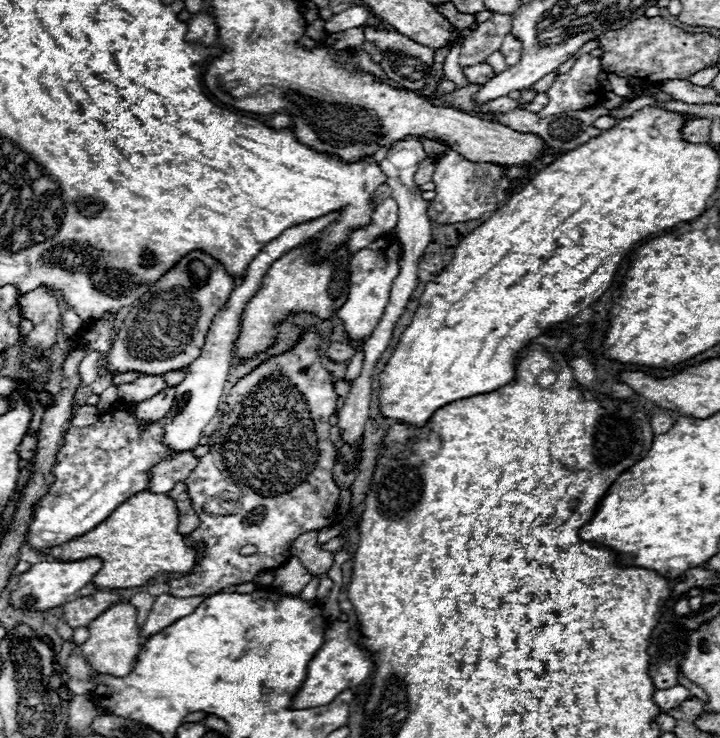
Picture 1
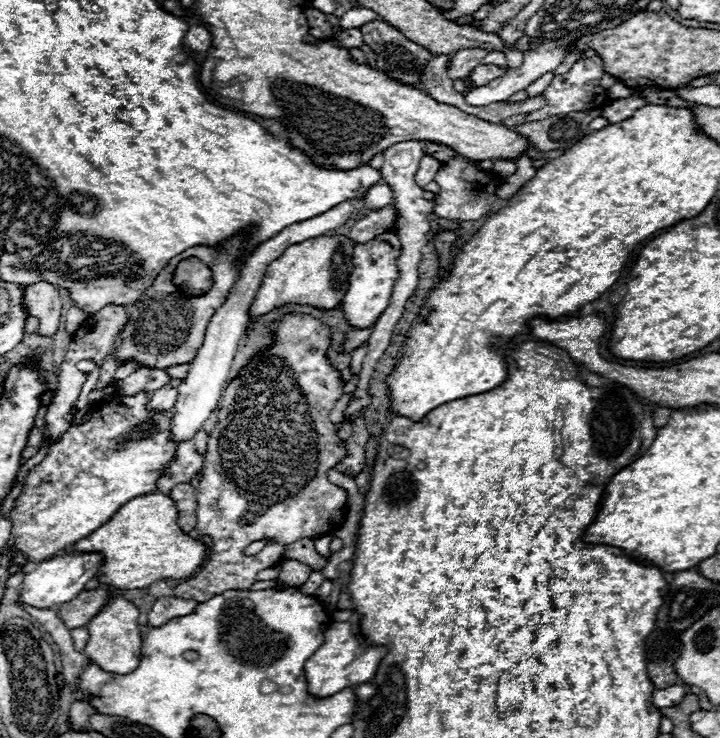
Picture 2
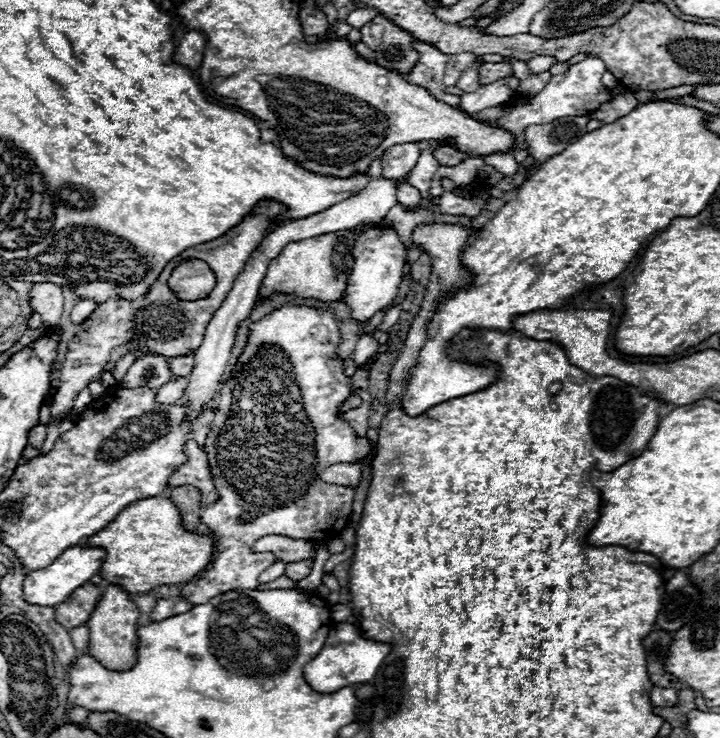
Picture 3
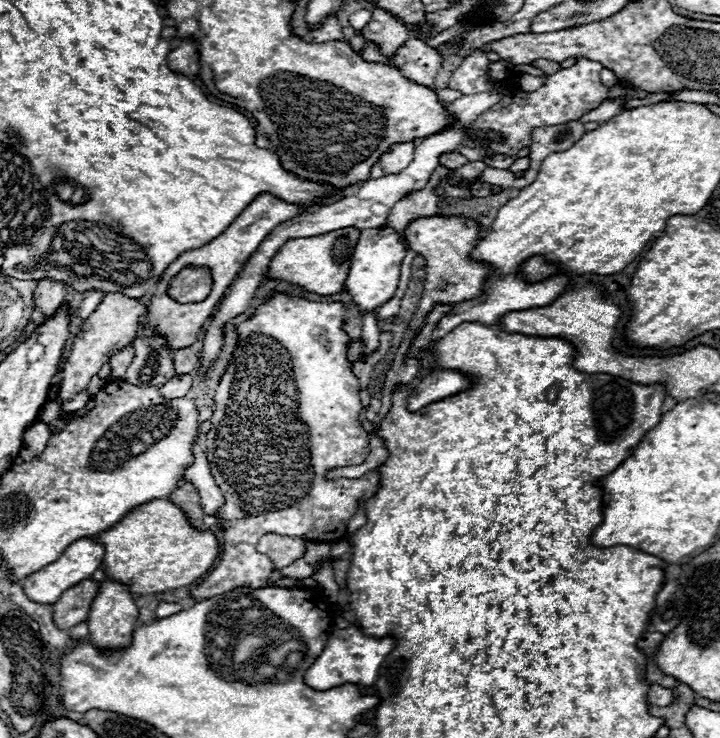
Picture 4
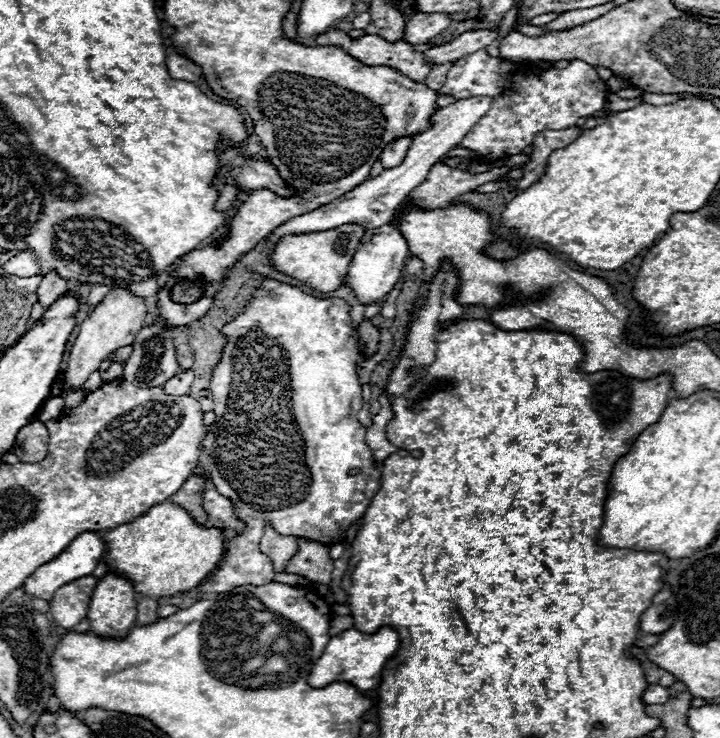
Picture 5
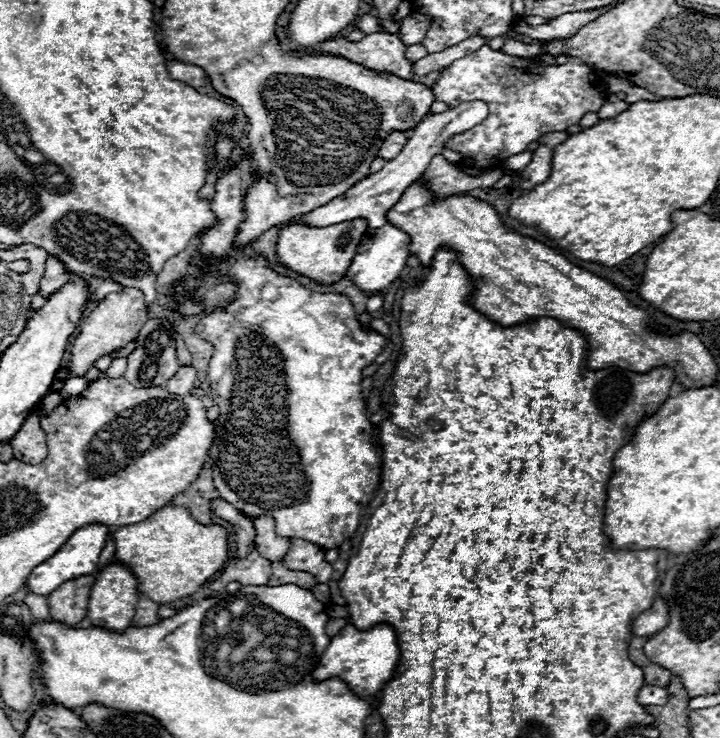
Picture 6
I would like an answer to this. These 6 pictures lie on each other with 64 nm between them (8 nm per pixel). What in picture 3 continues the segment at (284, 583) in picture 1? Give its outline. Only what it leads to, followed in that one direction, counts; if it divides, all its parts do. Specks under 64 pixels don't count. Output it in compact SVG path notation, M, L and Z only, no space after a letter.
M302 560L302 562L292 562L292 564L286 564L286 576L292 578L292 580L302 580L310 574L312 570L312 560Z

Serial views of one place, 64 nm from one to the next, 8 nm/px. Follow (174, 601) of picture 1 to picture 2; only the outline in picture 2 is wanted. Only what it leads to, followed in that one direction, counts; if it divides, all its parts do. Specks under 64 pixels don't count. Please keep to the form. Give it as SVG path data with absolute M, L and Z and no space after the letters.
M158 598L156 604L152 606L150 614L148 614L148 626L160 626L176 616L184 616L194 612L194 608L198 606L196 600L184 600L184 598Z

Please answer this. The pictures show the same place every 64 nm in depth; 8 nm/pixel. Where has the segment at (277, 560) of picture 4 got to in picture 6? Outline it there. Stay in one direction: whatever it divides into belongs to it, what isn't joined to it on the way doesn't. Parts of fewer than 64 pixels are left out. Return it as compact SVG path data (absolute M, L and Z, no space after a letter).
M264 516L264 518L250 518L254 528L256 528L256 550L268 558L268 560L282 560L282 556L286 554L288 550L288 538L282 538L282 536L276 536L274 532L274 522L270 516Z

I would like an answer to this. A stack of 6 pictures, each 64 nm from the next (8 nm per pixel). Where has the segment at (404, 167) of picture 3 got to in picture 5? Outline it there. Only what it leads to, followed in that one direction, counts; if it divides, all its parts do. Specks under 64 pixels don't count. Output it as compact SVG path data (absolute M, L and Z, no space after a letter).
M402 136L402 138L396 138L394 142L390 142L382 154L380 154L380 162L384 168L392 168L392 166L398 166L402 162L402 158L406 156L406 150L410 146L410 138L408 136Z

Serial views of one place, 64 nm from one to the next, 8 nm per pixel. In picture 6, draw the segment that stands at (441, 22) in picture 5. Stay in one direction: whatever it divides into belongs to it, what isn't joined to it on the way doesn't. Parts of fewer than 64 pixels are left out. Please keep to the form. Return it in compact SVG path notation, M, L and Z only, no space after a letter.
M412 12L408 18L402 20L400 24L400 34L398 38L406 44L406 46L412 46L412 44L420 44L426 30L428 30L428 18L424 14L418 14L418 12Z

